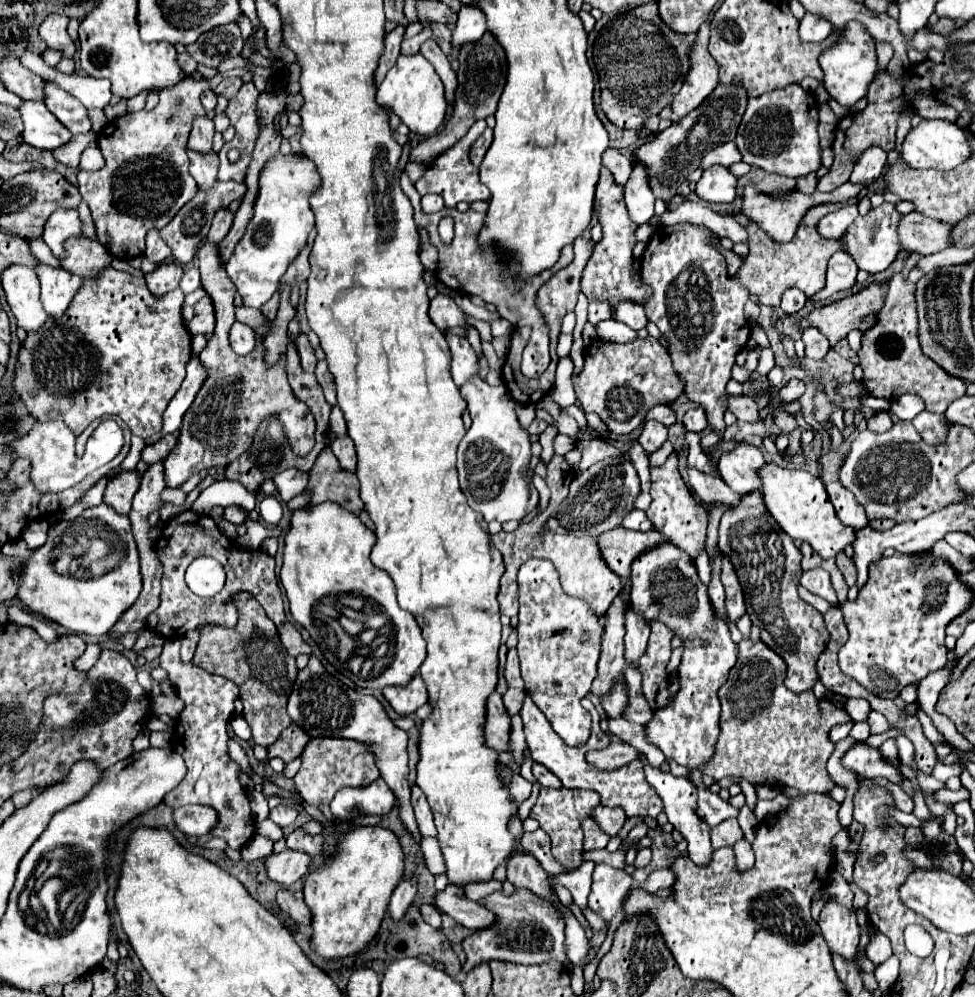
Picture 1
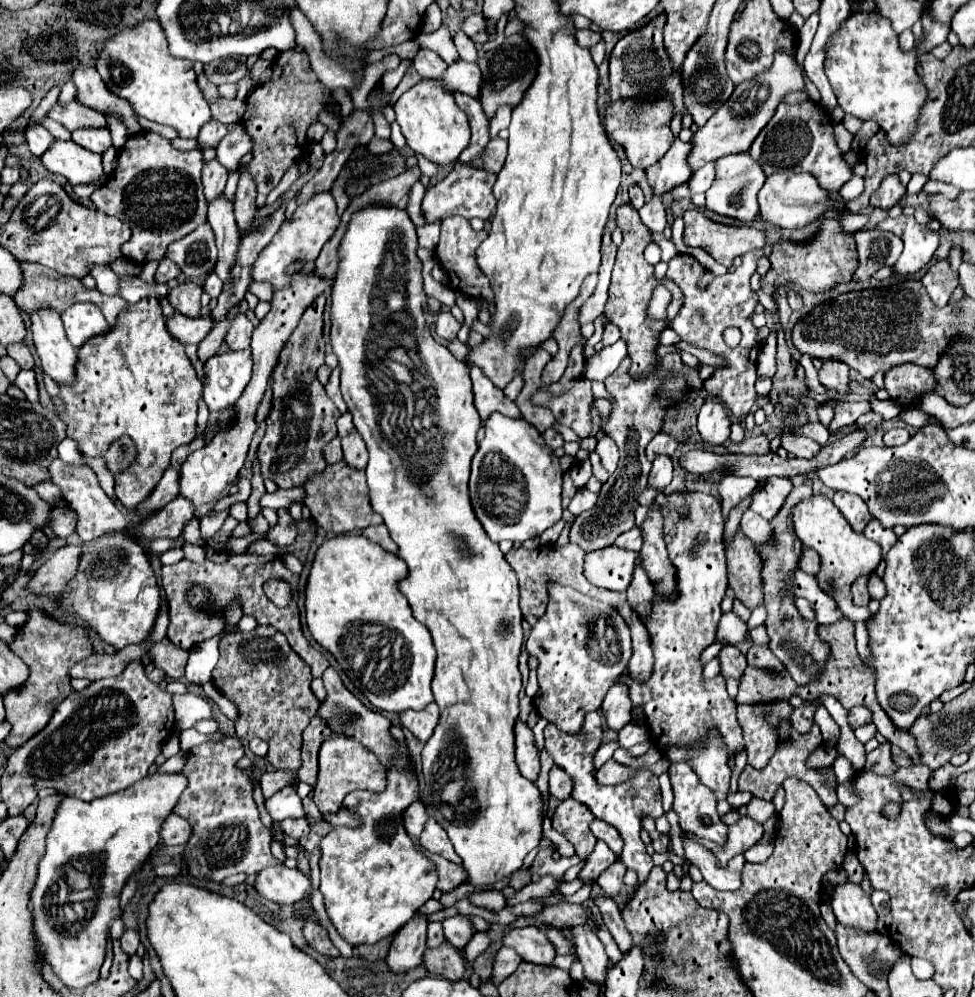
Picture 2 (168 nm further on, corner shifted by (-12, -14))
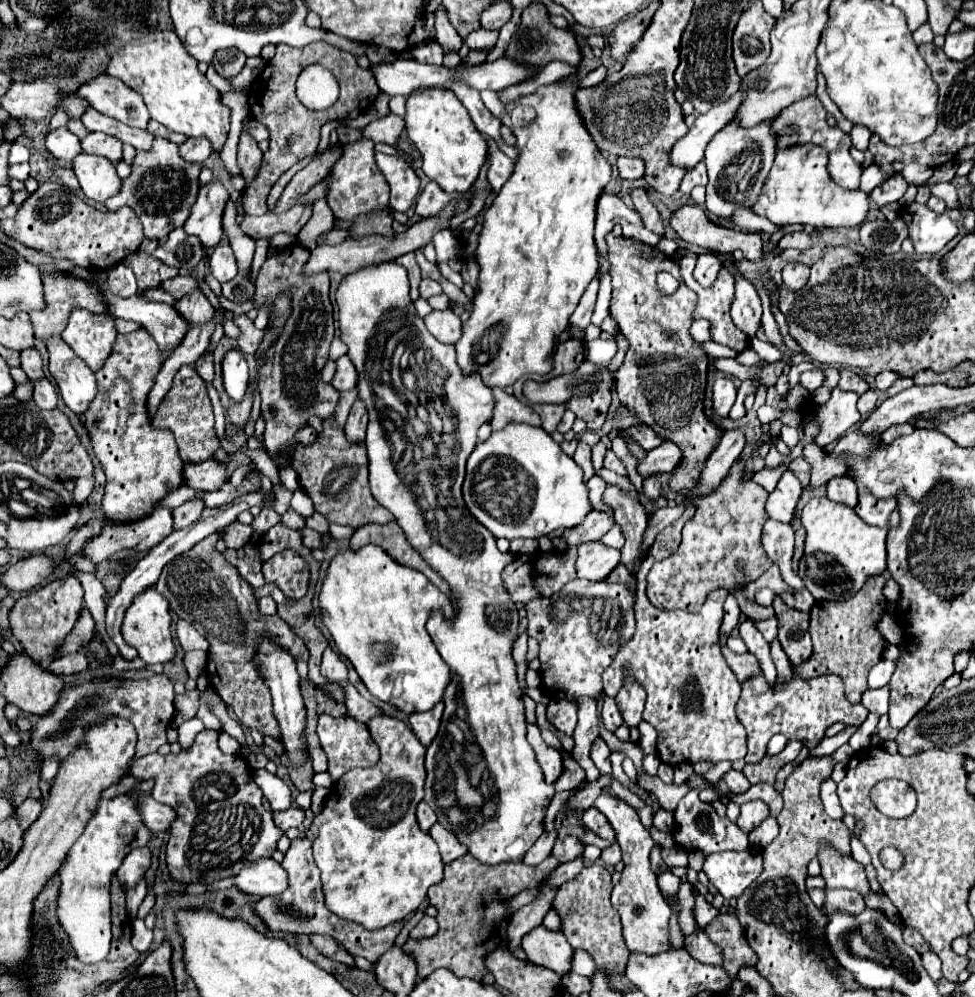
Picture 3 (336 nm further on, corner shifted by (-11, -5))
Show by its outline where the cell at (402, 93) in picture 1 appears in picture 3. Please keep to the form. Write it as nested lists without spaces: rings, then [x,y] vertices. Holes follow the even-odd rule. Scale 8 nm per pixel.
[[[429,88],[413,92],[405,104],[405,130],[423,156],[423,172],[443,186],[445,192],[467,192],[473,186],[481,166],[485,164],[487,146],[467,108],[451,90]]]

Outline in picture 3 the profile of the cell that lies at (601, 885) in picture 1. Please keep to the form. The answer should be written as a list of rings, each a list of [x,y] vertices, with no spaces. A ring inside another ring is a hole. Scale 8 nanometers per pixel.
[[[617,842],[611,844],[611,846],[607,846],[607,848],[601,852],[601,860],[603,860],[605,864],[617,864],[617,862],[621,862],[621,848],[617,846]]]

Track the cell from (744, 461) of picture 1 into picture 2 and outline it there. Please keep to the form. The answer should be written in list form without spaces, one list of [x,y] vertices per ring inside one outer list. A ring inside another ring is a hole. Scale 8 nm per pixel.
[[[774,477],[768,479],[766,487],[754,495],[754,501],[750,505],[752,511],[756,511],[760,517],[764,519],[774,519],[774,515],[778,515],[782,503],[786,501],[788,493],[792,491],[792,481],[786,477]]]

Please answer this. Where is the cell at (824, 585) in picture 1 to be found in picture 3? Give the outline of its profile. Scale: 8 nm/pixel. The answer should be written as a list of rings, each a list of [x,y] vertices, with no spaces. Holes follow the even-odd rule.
[[[771,518],[765,520],[761,544],[763,544],[767,556],[771,558],[771,562],[775,566],[779,566],[783,580],[791,588],[801,590],[803,588],[803,580],[791,568],[791,560],[793,560],[793,538],[795,538],[795,532],[793,532],[791,524],[781,524],[781,522],[771,520]]]

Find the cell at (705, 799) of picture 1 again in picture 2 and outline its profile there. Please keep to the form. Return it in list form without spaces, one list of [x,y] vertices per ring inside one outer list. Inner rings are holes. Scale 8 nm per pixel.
[[[672,763],[670,769],[668,769],[668,775],[670,775],[672,787],[674,787],[674,811],[678,813],[682,831],[690,831],[696,837],[704,837],[704,839],[710,839],[718,845],[724,845],[728,829],[726,829],[726,823],[722,823],[722,819],[716,811],[714,793],[706,785],[700,783],[698,775],[690,769],[688,763]]]

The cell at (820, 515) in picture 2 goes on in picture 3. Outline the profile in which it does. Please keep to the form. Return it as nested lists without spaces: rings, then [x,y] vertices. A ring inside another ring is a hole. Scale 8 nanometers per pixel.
[[[811,498],[801,510],[801,524],[807,530],[805,556],[799,562],[805,588],[815,600],[845,600],[853,596],[867,576],[881,574],[885,564],[887,532],[865,524],[853,508],[831,502],[829,498]]]

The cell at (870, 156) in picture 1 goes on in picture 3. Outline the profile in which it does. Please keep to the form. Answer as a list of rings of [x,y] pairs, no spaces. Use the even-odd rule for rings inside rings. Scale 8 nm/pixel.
[[[895,174],[891,176],[887,182],[879,184],[873,192],[871,192],[871,200],[877,204],[877,206],[885,206],[885,204],[891,204],[891,202],[897,202],[907,190],[907,182],[903,180],[901,174]]]

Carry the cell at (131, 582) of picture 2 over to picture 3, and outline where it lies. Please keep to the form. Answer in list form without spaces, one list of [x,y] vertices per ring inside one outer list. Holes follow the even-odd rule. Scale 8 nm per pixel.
[[[153,586],[149,590],[143,590],[141,594],[137,594],[133,598],[131,606],[125,610],[121,634],[129,646],[137,648],[139,658],[143,658],[143,662],[147,662],[149,666],[157,664],[157,662],[169,662],[175,656],[175,646],[171,640],[169,604],[161,594],[157,594],[157,590]]]

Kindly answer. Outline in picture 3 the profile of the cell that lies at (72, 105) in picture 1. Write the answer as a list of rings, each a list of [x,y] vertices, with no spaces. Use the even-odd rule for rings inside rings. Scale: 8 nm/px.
[[[89,132],[85,138],[81,138],[81,148],[89,154],[101,154],[109,158],[113,164],[121,160],[121,140],[103,132]]]

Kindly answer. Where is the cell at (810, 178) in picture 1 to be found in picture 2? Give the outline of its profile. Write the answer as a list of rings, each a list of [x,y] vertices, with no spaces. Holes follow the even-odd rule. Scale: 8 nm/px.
[[[856,213],[856,215],[844,215],[842,221],[840,221],[840,225],[842,225],[844,233],[854,235],[856,231],[860,231],[860,229],[864,229],[864,227],[868,225],[868,217],[862,215],[862,213]]]

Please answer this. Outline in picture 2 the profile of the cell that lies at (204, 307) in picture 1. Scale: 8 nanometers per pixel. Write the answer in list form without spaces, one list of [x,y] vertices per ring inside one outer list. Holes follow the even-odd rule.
[[[174,313],[172,317],[166,317],[166,327],[174,339],[178,339],[182,345],[198,345],[214,327],[210,317],[200,317],[200,319],[190,319],[184,315]]]

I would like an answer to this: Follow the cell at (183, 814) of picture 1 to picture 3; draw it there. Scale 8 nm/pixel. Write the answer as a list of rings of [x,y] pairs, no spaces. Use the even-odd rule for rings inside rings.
[[[143,780],[135,790],[141,790],[143,792],[143,798],[141,798],[141,804],[139,804],[139,810],[141,810],[141,816],[143,816],[143,822],[149,826],[149,830],[153,834],[159,834],[159,832],[169,832],[173,820],[177,818],[175,810],[169,808],[167,804],[161,804],[157,800],[151,798],[152,787],[154,786],[154,780]]]

